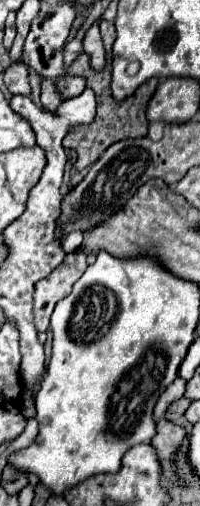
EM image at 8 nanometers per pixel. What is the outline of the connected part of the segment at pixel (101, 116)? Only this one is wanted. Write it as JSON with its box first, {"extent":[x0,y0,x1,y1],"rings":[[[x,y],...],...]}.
{"extent":[64,21,158,169],"rings":[[[100,21],[100,33],[104,33],[104,47],[106,47],[106,69],[102,73],[94,73],[90,69],[90,63],[88,63],[88,55],[80,55],[80,61],[74,63],[72,67],[72,73],[74,75],[84,75],[86,77],[86,85],[96,93],[96,99],[98,99],[98,115],[96,119],[90,123],[90,125],[78,125],[74,129],[70,129],[70,133],[64,137],[64,147],[66,149],[74,149],[78,151],[78,161],[76,161],[76,167],[78,169],[84,169],[86,165],[94,163],[112,143],[116,141],[122,141],[122,139],[130,139],[130,137],[144,137],[148,133],[148,119],[146,119],[146,107],[148,107],[148,101],[152,99],[154,91],[156,91],[156,85],[158,81],[156,79],[150,79],[146,83],[142,83],[134,95],[126,97],[122,103],[118,103],[112,93],[110,93],[110,71],[112,71],[112,43],[116,41],[116,27],[114,23],[110,21]]]}

